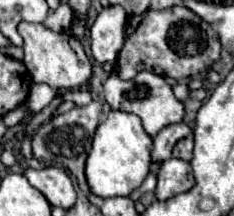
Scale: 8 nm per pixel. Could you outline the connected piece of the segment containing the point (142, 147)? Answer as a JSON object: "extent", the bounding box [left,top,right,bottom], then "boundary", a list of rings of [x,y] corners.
{"extent":[85,111,153,197],"boundary":[[[111,111],[107,119],[97,127],[93,137],[93,147],[87,157],[85,177],[91,193],[97,197],[129,197],[149,175],[153,141],[145,133],[141,119],[133,113]]]}

